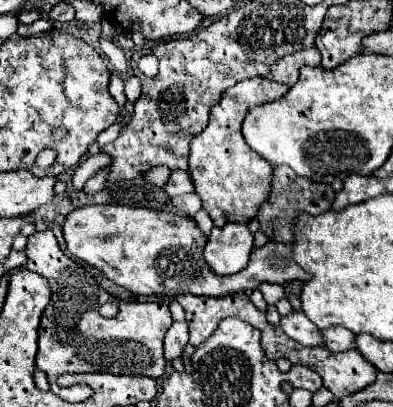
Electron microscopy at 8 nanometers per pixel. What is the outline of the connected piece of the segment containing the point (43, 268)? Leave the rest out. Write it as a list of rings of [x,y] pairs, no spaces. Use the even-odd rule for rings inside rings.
[[[51,230],[31,234],[25,254],[27,262],[23,270],[33,270],[47,278],[53,292],[51,302],[41,316],[43,330],[39,330],[39,350],[35,356],[35,366],[47,374],[49,384],[57,382],[57,376],[67,372],[111,372],[151,378],[163,376],[163,336],[173,324],[167,302],[119,302],[119,314],[107,320],[99,314],[99,306],[113,302],[115,298],[107,294],[79,262],[61,252]]]

